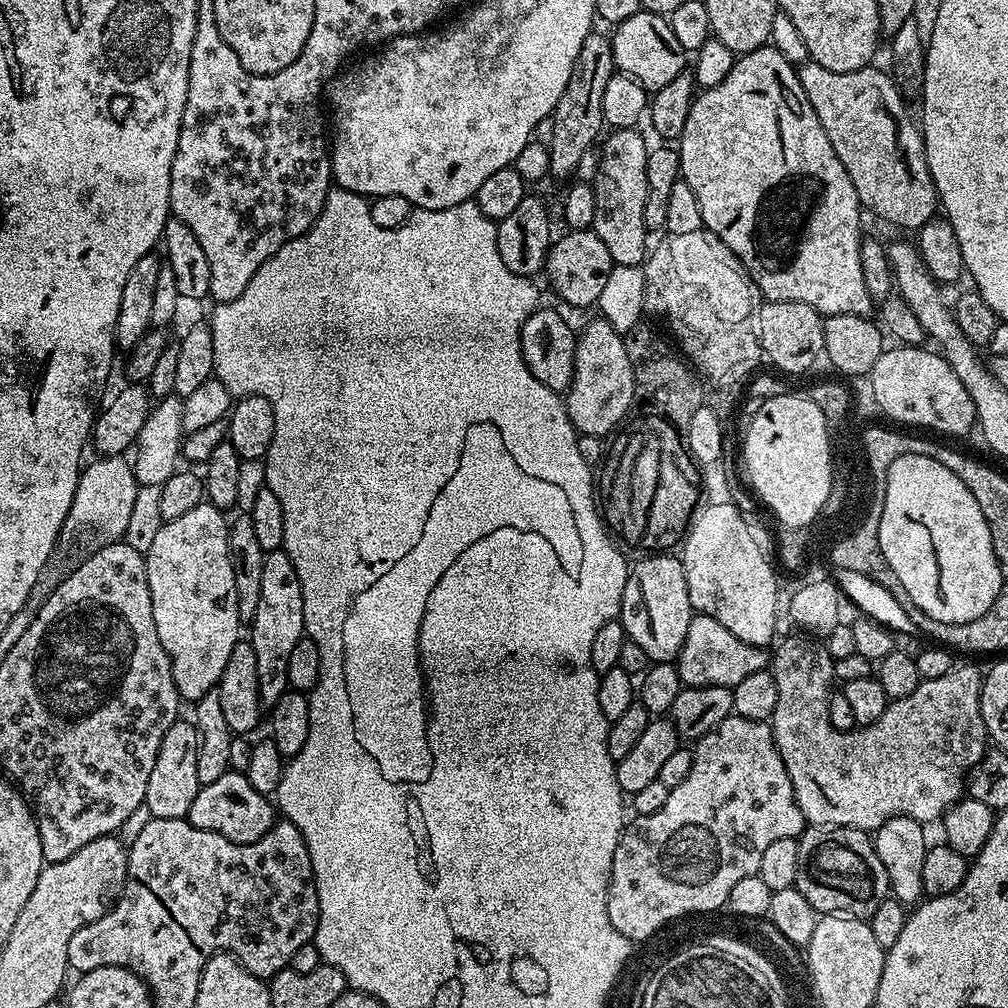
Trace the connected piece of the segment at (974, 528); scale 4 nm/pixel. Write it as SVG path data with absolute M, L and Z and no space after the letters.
M922 454L899 456L889 468L886 488L888 497L886 498L884 529L880 541L884 544L886 562L890 562L890 570L894 570L894 575L902 581L906 594L910 594L910 602L914 602L914 606L918 606L918 610L922 610L922 614L947 624L965 624L974 622L974 618L982 618L982 614L986 614L986 610L990 610L990 606L994 606L994 598L998 598L1001 586L1006 583L1006 576L998 566L998 558L994 554L994 542L990 538L990 526L986 526L986 518L982 518L982 510L978 510L978 502L974 502L974 494L970 494L970 490L964 485L962 478L958 478L958 474L946 470L946 466L942 466L942 462L934 462L934 458L926 458Z

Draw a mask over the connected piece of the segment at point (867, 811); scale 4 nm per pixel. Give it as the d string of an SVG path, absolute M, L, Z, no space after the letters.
M797 634L785 635L780 640L781 644L775 645L776 653L773 651L770 656L770 671L774 682L778 686L778 706L774 706L774 714L771 718L772 733L778 754L786 766L786 774L790 774L790 782L794 786L794 798L802 810L805 821L812 826L831 826L833 828L863 828L875 830L890 818L895 816L909 816L921 822L928 820L939 821L946 809L961 799L962 789L966 784L966 770L971 770L978 761L984 757L984 753L990 744L988 730L984 726L982 710L980 709L980 686L982 683L982 672L979 672L972 664L964 664L953 667L950 674L942 674L942 678L933 680L921 680L920 685L910 694L901 700L893 700L888 708L878 718L876 724L869 724L863 729L864 736L856 736L852 732L839 732L830 722L828 713L828 698L834 691L834 661L832 656L824 649L823 643L812 638L796 636Z

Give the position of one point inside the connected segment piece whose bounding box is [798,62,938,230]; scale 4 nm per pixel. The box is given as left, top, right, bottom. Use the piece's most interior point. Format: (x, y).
(864, 116)

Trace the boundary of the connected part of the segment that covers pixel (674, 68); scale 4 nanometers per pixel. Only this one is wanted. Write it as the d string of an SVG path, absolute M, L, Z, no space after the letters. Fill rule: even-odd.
M641 10L626 18L621 24L615 25L611 33L612 53L616 63L615 71L624 72L634 78L649 93L657 92L662 86L667 86L678 78L680 72L685 71L686 53L679 44L674 30L670 30L667 19L659 12Z

